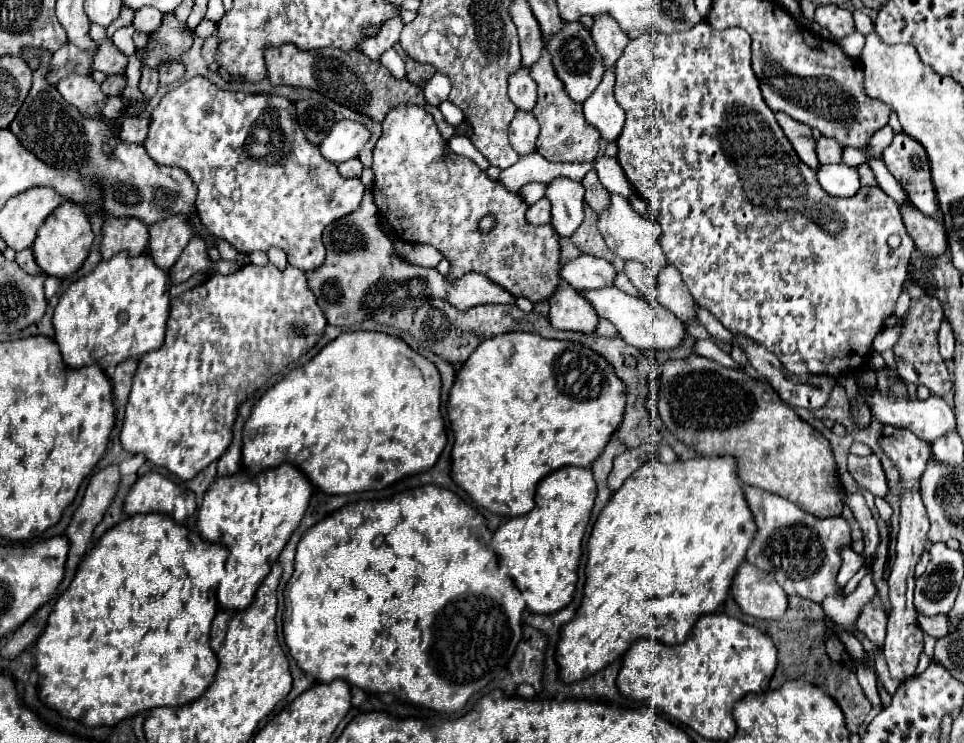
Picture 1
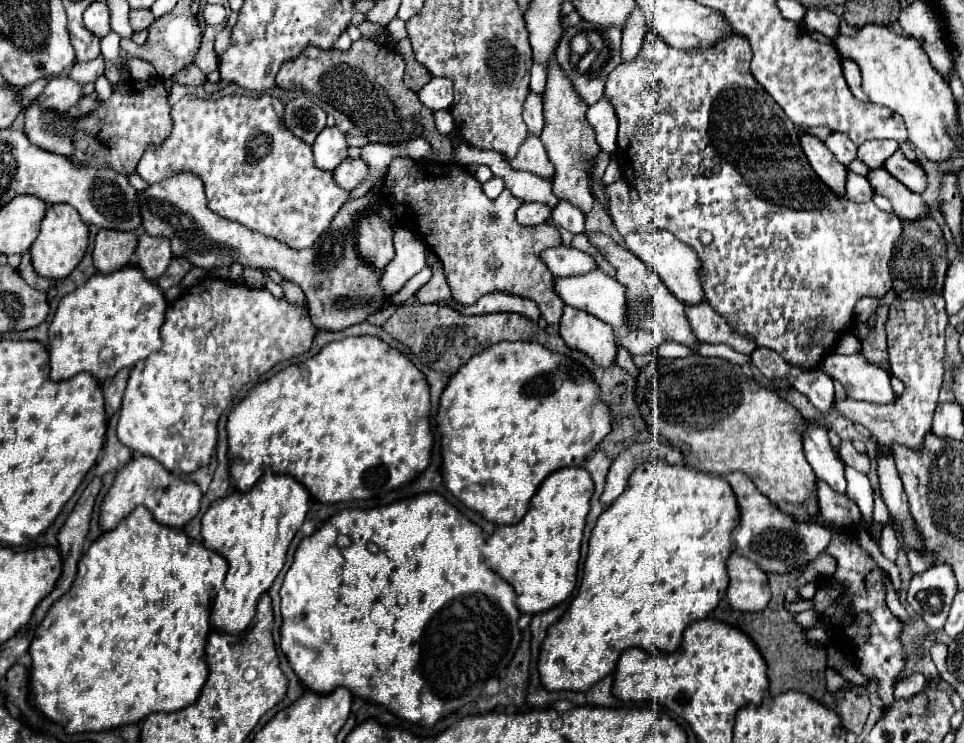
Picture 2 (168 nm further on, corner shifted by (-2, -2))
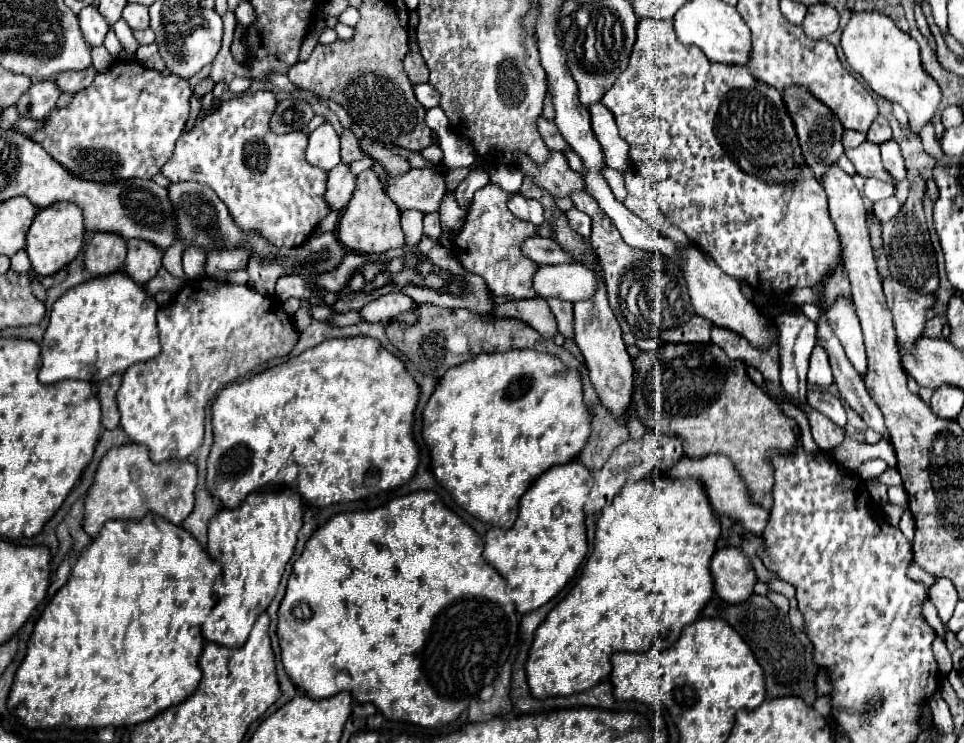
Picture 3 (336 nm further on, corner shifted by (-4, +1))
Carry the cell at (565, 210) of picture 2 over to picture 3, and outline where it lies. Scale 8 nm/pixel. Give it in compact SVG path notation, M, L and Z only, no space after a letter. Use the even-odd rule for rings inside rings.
M569 209L569 211L567 211L567 217L569 217L571 229L573 229L575 233L581 233L581 237L587 239L589 233L591 233L591 219L589 219L589 215L585 215L585 213L577 211L577 209Z

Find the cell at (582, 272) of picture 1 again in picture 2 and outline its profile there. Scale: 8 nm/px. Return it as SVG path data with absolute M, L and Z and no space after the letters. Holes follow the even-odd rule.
M563 244L557 248L543 250L541 260L553 276L579 276L581 272L591 272L597 268L595 260L589 254L575 248L567 248Z

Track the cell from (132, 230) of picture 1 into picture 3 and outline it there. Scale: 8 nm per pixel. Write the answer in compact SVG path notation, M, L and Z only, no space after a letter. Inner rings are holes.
M97 231L85 249L85 269L93 277L115 273L123 265L125 253L127 241L123 237L117 237L117 233Z

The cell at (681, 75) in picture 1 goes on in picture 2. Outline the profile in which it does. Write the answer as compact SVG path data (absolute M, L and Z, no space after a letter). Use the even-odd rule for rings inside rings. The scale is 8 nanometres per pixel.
M649 32L649 34L645 36L645 40L643 40L643 46L641 46L639 54L637 54L631 62L619 64L619 66L611 72L611 76L609 76L607 84L605 84L605 98L613 104L615 114L617 114L617 120L619 120L617 146L619 146L619 162L621 162L621 166L623 166L623 178L627 180L627 184L629 184L630 187L637 190L639 195L636 203L631 203L629 207L638 204L639 211L641 211L642 208L649 208L649 214L647 214L647 216L649 216L649 224L655 224L655 226L661 228L661 230L669 230L669 232L675 234L679 240L683 240L685 244L689 244L691 248L695 248L695 252L699 254L701 264L703 264L701 280L703 280L705 298L707 298L709 306L715 308L715 312L719 312L721 316L727 316L727 320L731 320L733 324L737 324L739 332L751 332L751 336L755 336L755 340L759 340L759 346L765 346L765 348L775 350L777 354L783 356L785 362L789 362L789 364L799 364L799 366L815 366L815 364L819 364L821 358L825 356L825 350L827 350L843 332L847 332L847 330L851 328L851 322L853 322L853 306L855 306L855 302L857 302L861 296L877 296L877 298L879 298L879 296L885 296L885 294L891 290L889 260L891 260L891 250L893 250L893 246L895 246L895 242L897 242L897 238L899 238L899 234L901 234L901 220L899 220L895 214L889 214L889 212L879 210L873 202L855 204L855 202L847 202L847 200L835 198L835 194L833 194L833 192L819 180L819 176L813 172L813 168L811 168L811 164L809 164L809 160L807 160L807 156L805 156L805 152L803 152L803 148L801 148L801 142L799 142L799 128L795 130L795 124L787 118L787 114L783 112L783 108L779 108L779 104L775 104L775 100L771 100L771 96L767 94L767 90L761 88L761 86L753 80L753 76L751 76L751 72L749 72L749 62L751 62L749 44L747 44L747 40L743 40L739 34L735 34L735 36L731 36L731 38L727 38L727 40L723 40L723 42L719 42L715 48L709 48L709 50L705 50L705 52L679 52L679 50L675 50L675 48L669 48L669 46L665 44L665 40L663 40L661 36L657 36L657 32ZM703 230L707 230L707 232L713 234L713 242L707 244L707 246L701 244L701 240L699 240L699 234L701 234Z

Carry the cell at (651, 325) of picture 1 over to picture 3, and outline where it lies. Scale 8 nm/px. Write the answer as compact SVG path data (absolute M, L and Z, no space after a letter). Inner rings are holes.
M583 263L541 265L533 287L541 297L557 297L571 303L589 301L597 293L597 275Z

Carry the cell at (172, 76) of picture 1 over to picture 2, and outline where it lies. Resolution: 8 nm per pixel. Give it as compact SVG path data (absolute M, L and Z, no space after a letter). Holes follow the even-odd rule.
M189 64L189 66L183 68L181 72L177 72L173 78L175 78L179 84L187 84L187 86L201 86L201 84L205 84L205 80L207 80L207 76L205 76L195 64Z

